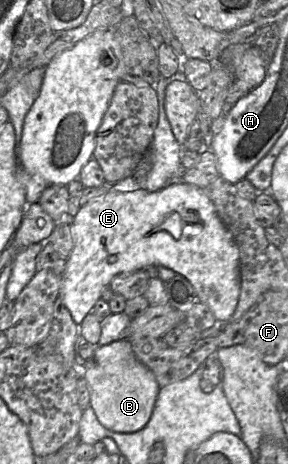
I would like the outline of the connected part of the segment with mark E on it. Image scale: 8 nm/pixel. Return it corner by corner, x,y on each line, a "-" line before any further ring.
176,182
156,192
145,189
128,192
109,190
80,208
74,216
72,235
74,247
61,276
60,296
76,325
81,326
101,297
104,287
110,285
115,276
151,265
161,265
185,276
201,303
211,310
217,321
229,322
237,307
241,291
239,249
213,202
201,188

